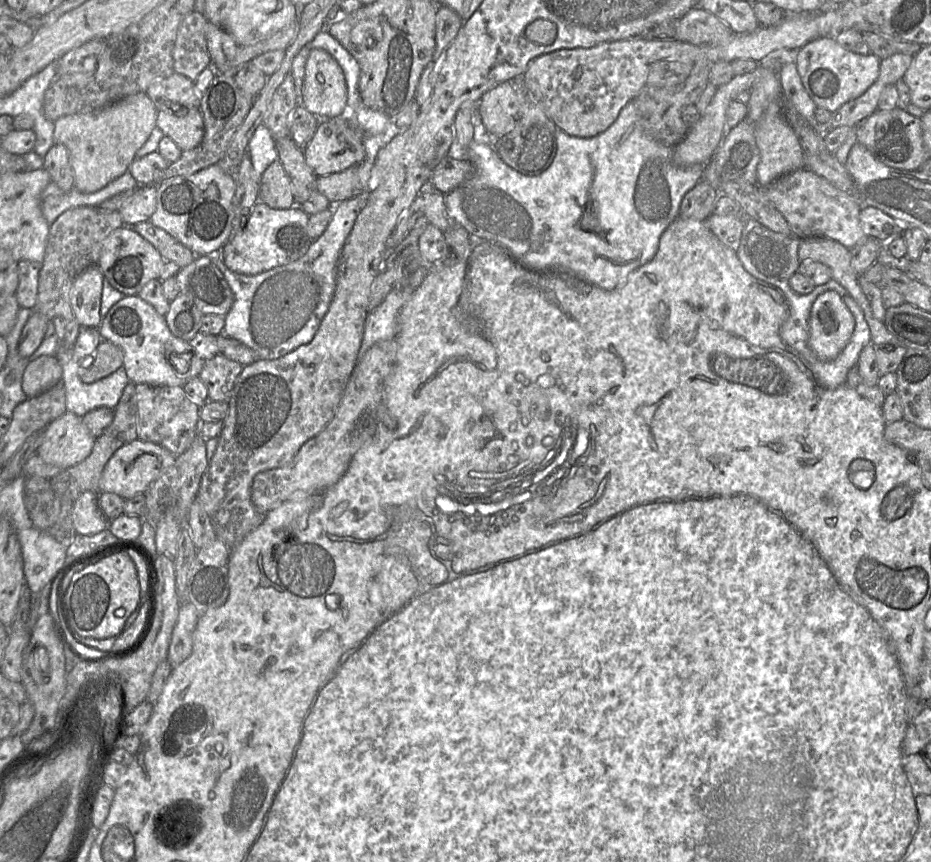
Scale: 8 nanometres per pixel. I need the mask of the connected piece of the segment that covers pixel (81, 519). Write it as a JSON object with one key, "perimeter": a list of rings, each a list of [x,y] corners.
{"perimeter":[[[83,492],[74,501],[72,522],[76,533],[83,535],[97,534],[108,528],[109,521],[100,510],[96,492]]]}

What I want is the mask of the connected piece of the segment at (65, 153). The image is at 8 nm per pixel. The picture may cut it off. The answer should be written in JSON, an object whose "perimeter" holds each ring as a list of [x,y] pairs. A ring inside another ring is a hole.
{"perimeter":[[[54,143],[44,156],[43,162],[43,168],[49,173],[51,182],[64,192],[74,188],[74,174],[69,151],[64,145]]]}

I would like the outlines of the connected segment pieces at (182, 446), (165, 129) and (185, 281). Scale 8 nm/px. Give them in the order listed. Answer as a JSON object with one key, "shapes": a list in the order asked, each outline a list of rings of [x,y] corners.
{"shapes":[[[[136,384],[138,439],[161,445],[174,456],[183,454],[192,444],[200,424],[200,408],[181,386]]],[[[177,103],[169,104],[170,109],[157,112],[156,127],[169,137],[180,150],[196,148],[204,137],[204,121],[199,108],[185,108]]],[[[197,256],[175,277],[180,293],[191,297],[204,315],[225,316],[230,311],[234,294],[211,257]]]]}

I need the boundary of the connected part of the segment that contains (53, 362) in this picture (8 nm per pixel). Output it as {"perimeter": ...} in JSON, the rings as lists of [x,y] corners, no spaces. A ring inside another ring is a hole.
{"perimeter":[[[41,355],[29,362],[22,377],[22,389],[28,398],[52,388],[62,380],[62,367],[56,356]]]}

